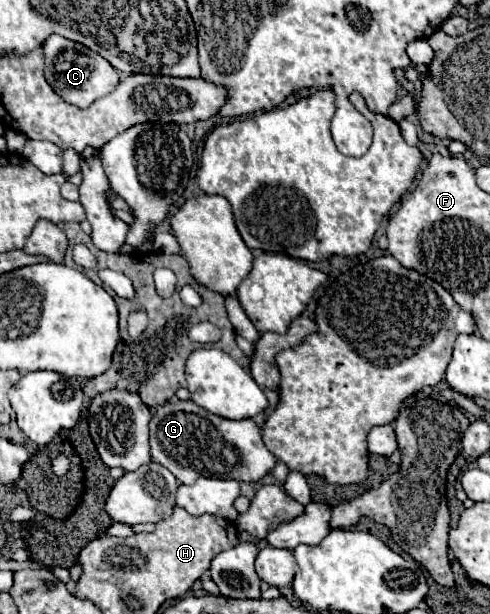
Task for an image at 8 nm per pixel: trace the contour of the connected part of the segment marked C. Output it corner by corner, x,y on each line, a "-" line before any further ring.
50,35
42,47
44,47
44,61
46,61
46,67
44,67
46,81
64,101
76,107
82,107
82,109
90,107
98,97
112,93
120,83
116,69
108,61
102,61
98,53
94,53
92,49
86,49
82,43
70,41
62,35

